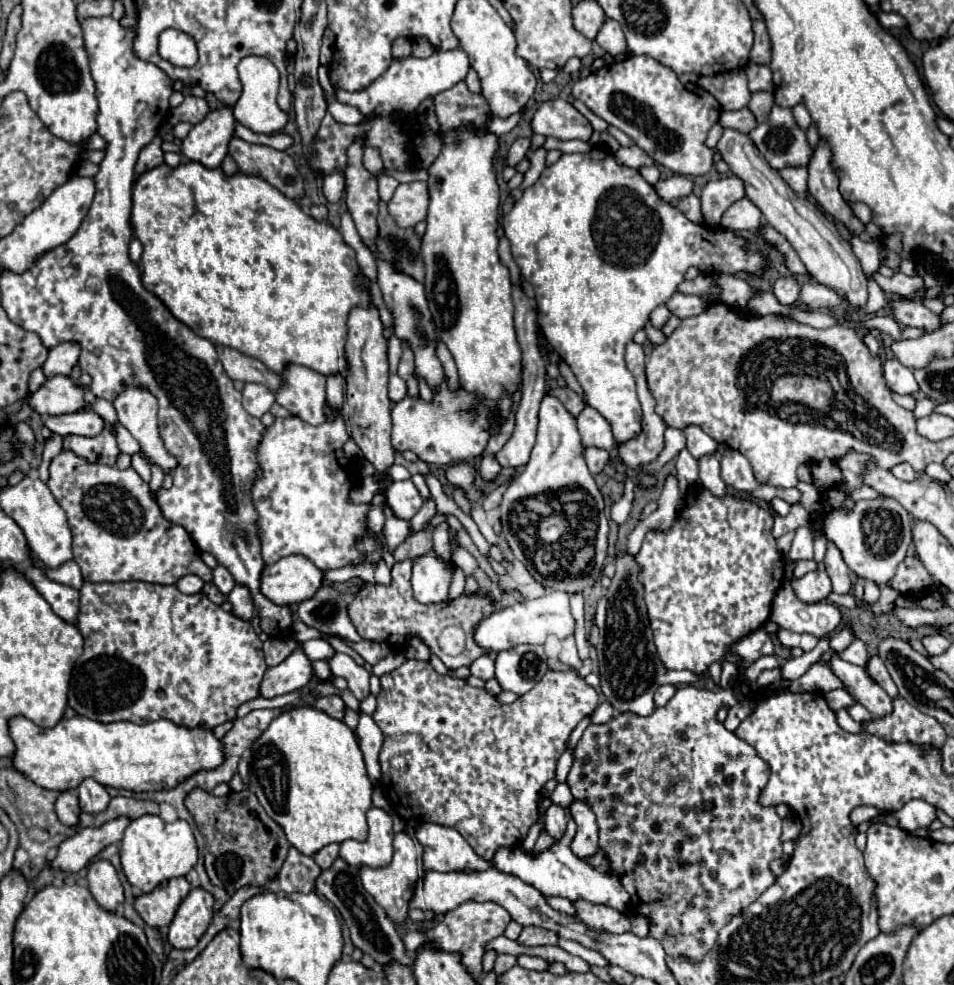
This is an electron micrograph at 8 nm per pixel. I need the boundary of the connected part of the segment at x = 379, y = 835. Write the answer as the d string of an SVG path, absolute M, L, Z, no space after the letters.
M372 807L368 813L368 839L366 841L344 841L340 845L340 857L360 869L360 867L386 867L392 861L392 819L384 809Z

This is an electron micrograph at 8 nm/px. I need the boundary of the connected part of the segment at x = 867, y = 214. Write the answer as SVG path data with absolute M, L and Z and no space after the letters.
M852 203L850 209L852 209L852 213L854 213L854 217L856 217L858 221L862 221L862 223L870 223L870 219L872 219L872 211L868 209L868 205L864 205L864 203Z

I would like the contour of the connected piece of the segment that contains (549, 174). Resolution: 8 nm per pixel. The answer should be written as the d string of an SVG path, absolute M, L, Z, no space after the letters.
M592 147L588 153L564 153L554 165L546 167L540 175L540 179L528 187L522 197L514 203L514 207L510 209L508 215L504 215L502 219L502 225L504 225L504 233L512 245L512 253L514 253L514 259L518 263L518 267L522 269L522 275L524 279L534 287L536 291L536 303L538 303L538 325L546 337L546 341L550 343L550 347L560 353L560 357L570 365L572 373L576 375L578 383L582 385L584 389L584 395L586 395L586 403L592 405L596 411L600 411L606 421L612 425L612 433L614 433L614 439L618 443L622 441L628 441L632 437L636 437L640 433L640 421L642 421L642 409L640 409L640 401L636 397L636 385L634 385L634 377L632 373L628 371L626 363L624 363L624 349L626 349L626 343L632 341L634 333L638 329L642 329L650 317L650 313L666 303L674 293L676 293L676 287L684 281L684 273L688 271L688 267L698 267L702 273L710 273L710 275L716 275L716 273L726 273L726 275L740 275L740 273L748 273L748 275L754 275L754 277L762 277L764 275L764 267L768 265L768 257L760 251L752 251L752 249L744 249L746 247L746 239L730 229L722 229L722 227L716 227L714 231L706 225L700 225L700 223L692 223L690 219L686 219L686 215L662 201L654 189L654 185L650 185L640 173L638 169L632 169L632 167L626 167L626 165L620 165L612 153L608 153L606 149L602 147Z

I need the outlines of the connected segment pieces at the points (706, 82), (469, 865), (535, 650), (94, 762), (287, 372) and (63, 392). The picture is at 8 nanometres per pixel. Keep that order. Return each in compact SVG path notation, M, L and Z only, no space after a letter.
M726 71L712 77L700 77L698 85L704 87L708 93L712 93L724 111L738 111L748 105L750 91L746 73L740 71Z
M422 823L416 831L406 831L422 843L426 871L486 871L492 867L492 861L478 857L468 841L452 827Z
M516 645L494 657L494 677L504 691L524 695L548 671L546 659L542 645Z
M76 715L62 719L52 729L42 729L26 717L14 717L10 737L16 745L16 755L12 757L16 769L36 785L54 791L74 791L86 777L106 787L136 793L174 789L194 773L216 769L224 761L224 743L214 737L212 729L202 725L182 727L170 719L136 725L132 721L100 723Z
M290 365L284 369L282 379L284 385L276 393L276 403L310 425L324 423L326 377L302 365Z
M56 375L48 379L36 393L30 393L28 401L30 407L40 415L64 415L88 407L84 391L86 389L76 385L70 377Z

